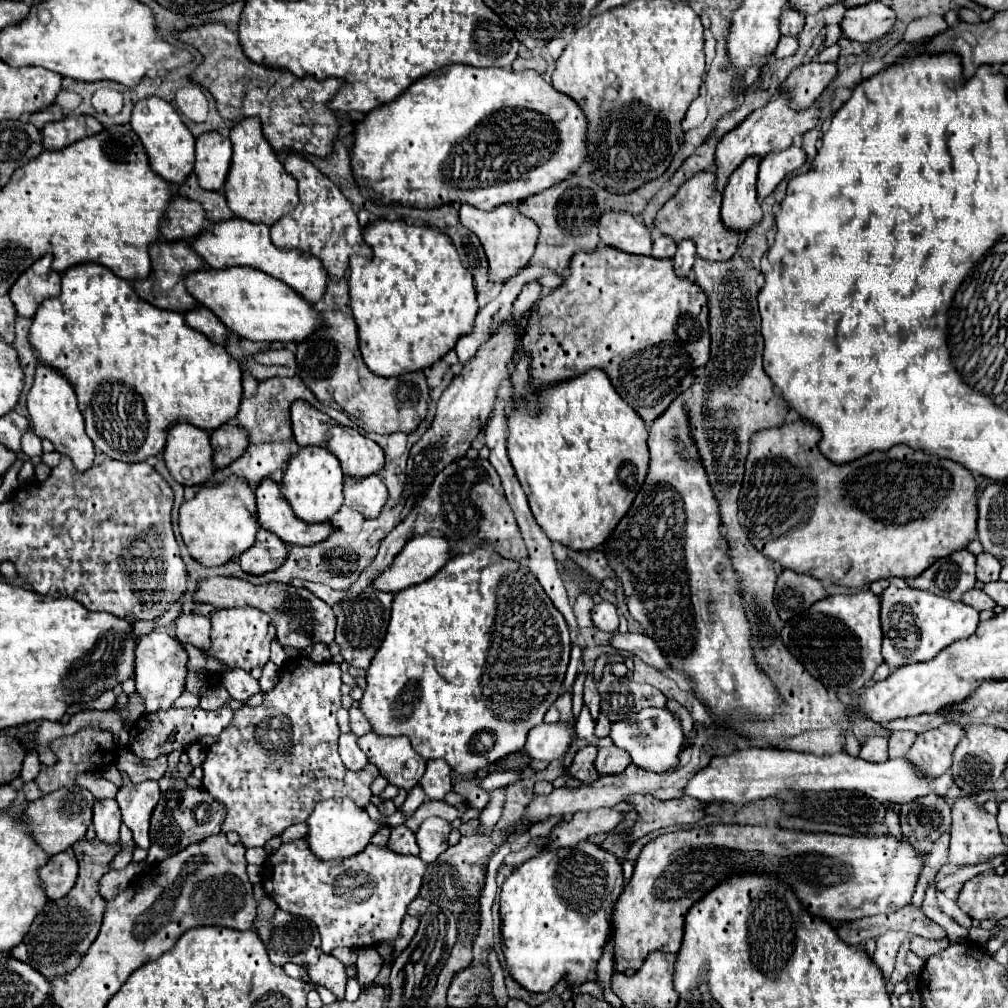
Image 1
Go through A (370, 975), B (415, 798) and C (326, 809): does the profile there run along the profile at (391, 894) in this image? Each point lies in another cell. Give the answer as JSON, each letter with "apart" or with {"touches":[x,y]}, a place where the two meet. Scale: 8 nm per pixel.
{"A":{"touches":[367,946]},"B":"apart","C":{"touches":[332,859]}}

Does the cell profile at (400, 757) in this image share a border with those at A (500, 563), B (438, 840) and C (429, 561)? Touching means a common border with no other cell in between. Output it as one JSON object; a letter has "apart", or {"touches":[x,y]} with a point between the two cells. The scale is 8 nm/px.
{"A":{"touches":[406,738]},"B":"apart","C":"apart"}

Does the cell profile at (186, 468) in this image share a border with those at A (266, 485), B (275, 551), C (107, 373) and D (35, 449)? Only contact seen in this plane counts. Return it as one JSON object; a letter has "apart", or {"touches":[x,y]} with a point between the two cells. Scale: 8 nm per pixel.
{"A":"apart","B":"apart","C":{"touches":[180,423]},"D":"apart"}

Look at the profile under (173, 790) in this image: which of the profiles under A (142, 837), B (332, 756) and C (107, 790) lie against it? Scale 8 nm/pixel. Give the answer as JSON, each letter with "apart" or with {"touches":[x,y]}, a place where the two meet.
{"A":{"touches":[151,814]},"B":{"touches":[219,801]},"C":"apart"}

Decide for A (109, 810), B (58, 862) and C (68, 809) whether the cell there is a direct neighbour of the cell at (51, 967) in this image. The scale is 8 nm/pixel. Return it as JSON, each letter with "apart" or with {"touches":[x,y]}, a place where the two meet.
{"A":{"touches":[106,841]},"B":{"touches":[75,880]},"C":{"touches":[76,841]}}

